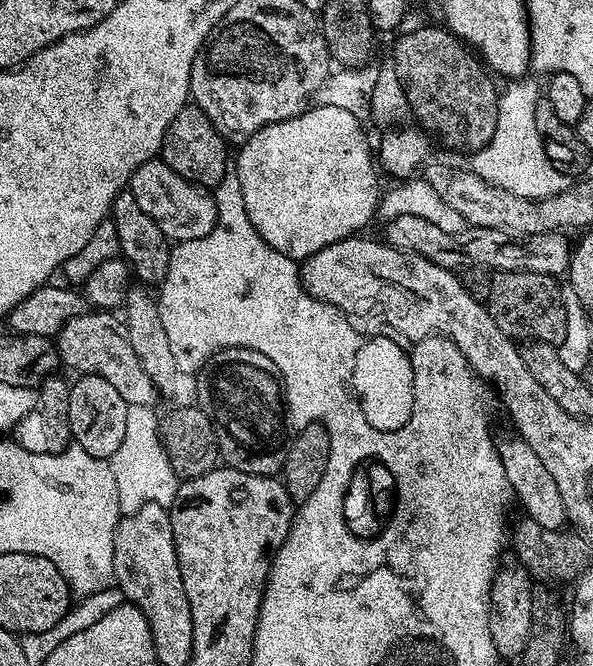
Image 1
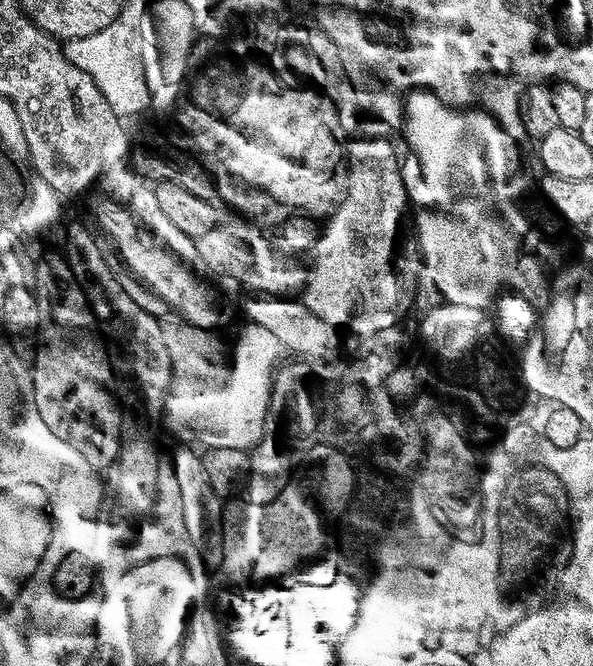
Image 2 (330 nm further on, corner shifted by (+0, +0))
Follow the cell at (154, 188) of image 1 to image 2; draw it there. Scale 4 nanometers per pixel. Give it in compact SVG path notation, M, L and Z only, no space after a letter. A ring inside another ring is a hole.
M240 218L232 219L236 220L229 224L216 224L214 230L206 230L201 236L195 237L196 249L209 273L216 278L229 276L230 279L245 284L248 290L256 294L288 298L299 293L306 279L305 265L301 261L299 264L296 261L298 259L288 254L280 257L255 223L245 222Z

